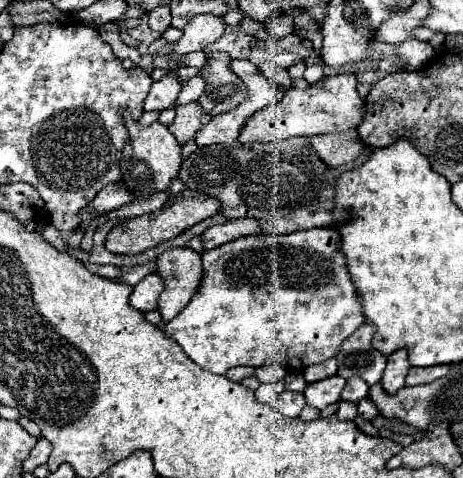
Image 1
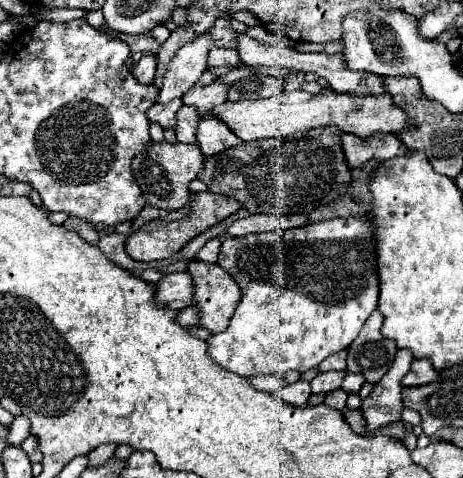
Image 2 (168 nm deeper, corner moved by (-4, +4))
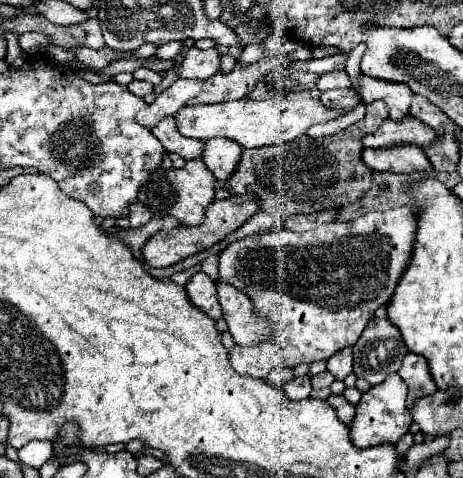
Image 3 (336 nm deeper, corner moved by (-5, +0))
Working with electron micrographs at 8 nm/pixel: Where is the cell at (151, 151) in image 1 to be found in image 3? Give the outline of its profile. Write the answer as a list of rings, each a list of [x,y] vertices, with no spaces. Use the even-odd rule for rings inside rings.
[[[189,160],[181,170],[159,168],[151,172],[151,180],[147,184],[149,202],[153,210],[161,214],[169,214],[185,226],[197,226],[205,218],[205,208],[215,200],[215,184],[217,180],[203,160]]]

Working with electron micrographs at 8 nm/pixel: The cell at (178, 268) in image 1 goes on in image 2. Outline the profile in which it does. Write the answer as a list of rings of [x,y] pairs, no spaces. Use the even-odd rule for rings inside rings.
[[[190,260],[188,262],[188,272],[192,276],[194,282],[194,296],[192,296],[192,306],[200,312],[200,328],[210,330],[212,334],[218,334],[222,330],[226,330],[228,320],[232,318],[238,300],[240,300],[240,288],[236,286],[236,282],[230,278],[230,274],[226,270],[222,270],[218,264],[208,264],[202,260]]]

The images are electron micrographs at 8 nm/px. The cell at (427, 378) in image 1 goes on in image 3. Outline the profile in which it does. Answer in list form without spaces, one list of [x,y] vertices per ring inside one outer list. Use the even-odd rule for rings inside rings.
[[[407,354],[403,360],[403,366],[399,368],[399,376],[403,382],[409,386],[409,396],[407,396],[407,406],[411,408],[415,400],[429,396],[431,392],[437,390],[431,374],[429,374],[429,364],[423,356],[419,354]]]

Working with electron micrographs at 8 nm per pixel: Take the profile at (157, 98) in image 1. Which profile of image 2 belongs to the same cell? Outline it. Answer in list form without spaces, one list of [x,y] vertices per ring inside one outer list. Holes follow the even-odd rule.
[[[172,100],[168,104],[154,104],[148,110],[148,120],[160,124],[162,128],[176,128],[176,110],[182,106],[182,100]]]

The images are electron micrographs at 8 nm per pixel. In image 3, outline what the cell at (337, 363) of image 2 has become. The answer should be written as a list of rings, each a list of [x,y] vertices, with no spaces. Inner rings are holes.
[[[343,348],[343,350],[335,352],[335,356],[331,356],[331,360],[327,360],[327,370],[337,380],[343,380],[345,376],[349,376],[353,372],[353,354],[351,354],[351,348]]]

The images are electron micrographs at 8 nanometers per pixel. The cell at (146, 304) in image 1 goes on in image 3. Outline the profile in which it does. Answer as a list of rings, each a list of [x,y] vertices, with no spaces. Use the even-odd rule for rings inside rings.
[[[197,272],[191,278],[191,282],[185,286],[185,290],[189,294],[189,300],[197,308],[201,308],[209,318],[213,318],[213,320],[223,318],[223,312],[221,312],[221,306],[217,300],[217,286],[207,274]]]

